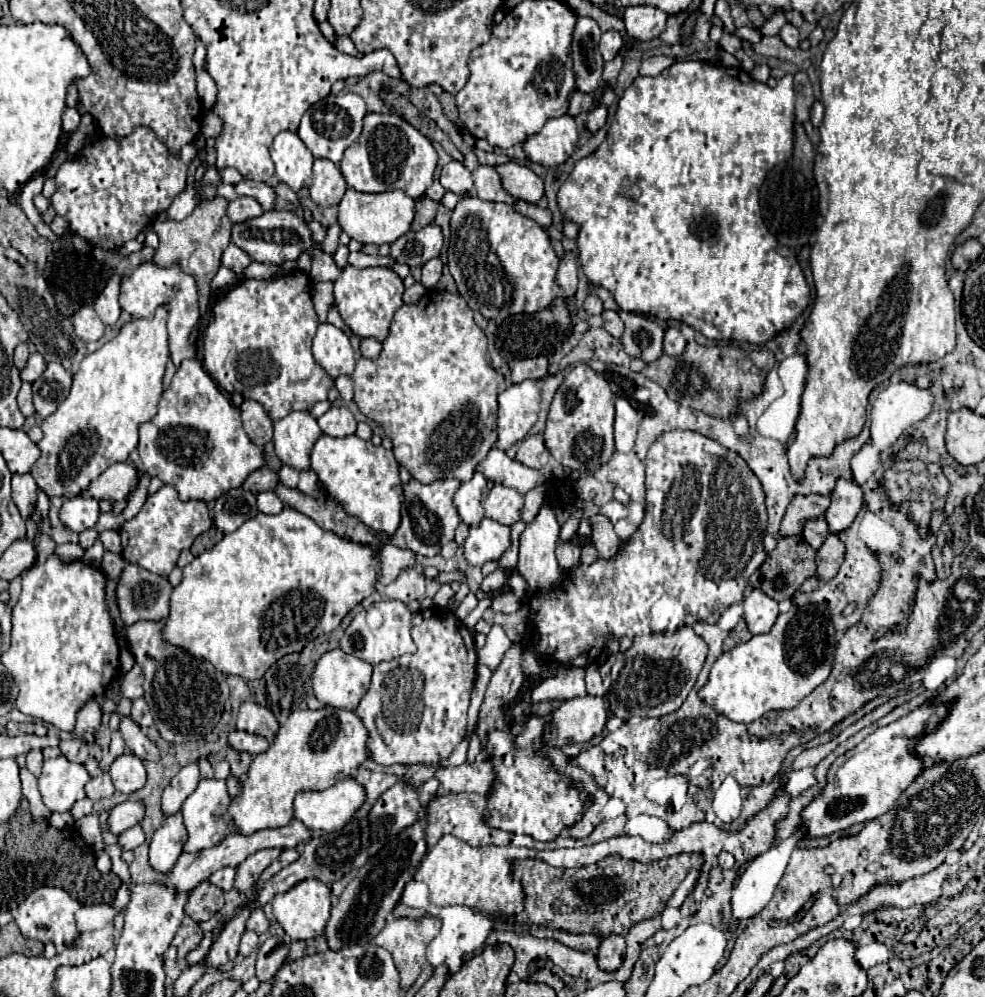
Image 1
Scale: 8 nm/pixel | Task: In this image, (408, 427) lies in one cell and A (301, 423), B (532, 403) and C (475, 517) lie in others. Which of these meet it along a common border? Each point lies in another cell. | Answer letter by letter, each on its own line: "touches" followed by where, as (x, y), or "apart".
A: apart
B: touches (497, 415)
C: touches (470, 478)

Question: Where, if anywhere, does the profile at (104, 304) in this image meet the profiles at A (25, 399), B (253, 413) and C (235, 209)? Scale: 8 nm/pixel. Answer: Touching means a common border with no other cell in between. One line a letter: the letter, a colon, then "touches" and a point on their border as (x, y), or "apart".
A: apart
B: apart
C: apart

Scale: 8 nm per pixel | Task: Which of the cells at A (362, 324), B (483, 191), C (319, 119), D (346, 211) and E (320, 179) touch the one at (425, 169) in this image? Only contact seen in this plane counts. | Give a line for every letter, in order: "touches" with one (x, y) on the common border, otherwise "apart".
A: apart
B: apart
C: touches (355, 141)
D: touches (383, 191)
E: touches (342, 175)

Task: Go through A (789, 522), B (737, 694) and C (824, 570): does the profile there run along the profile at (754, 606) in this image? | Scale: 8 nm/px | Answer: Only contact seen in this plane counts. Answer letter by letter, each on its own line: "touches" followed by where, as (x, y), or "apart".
A: apart
B: touches (770, 628)
C: apart

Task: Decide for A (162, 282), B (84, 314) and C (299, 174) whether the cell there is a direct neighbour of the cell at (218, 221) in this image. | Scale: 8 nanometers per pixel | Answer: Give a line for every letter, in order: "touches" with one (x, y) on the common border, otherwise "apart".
A: touches (189, 274)
B: apart
C: apart

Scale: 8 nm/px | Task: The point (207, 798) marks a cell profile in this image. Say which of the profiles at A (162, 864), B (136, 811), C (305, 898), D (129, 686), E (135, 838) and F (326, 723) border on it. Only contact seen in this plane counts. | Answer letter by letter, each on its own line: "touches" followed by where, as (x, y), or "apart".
A: touches (186, 831)
B: apart
C: apart
D: apart
E: apart
F: touches (232, 816)

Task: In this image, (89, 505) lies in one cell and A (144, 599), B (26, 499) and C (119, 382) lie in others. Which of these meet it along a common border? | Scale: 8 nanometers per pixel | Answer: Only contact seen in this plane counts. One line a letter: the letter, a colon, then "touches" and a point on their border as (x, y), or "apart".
A: apart
B: apart
C: touches (73, 497)

